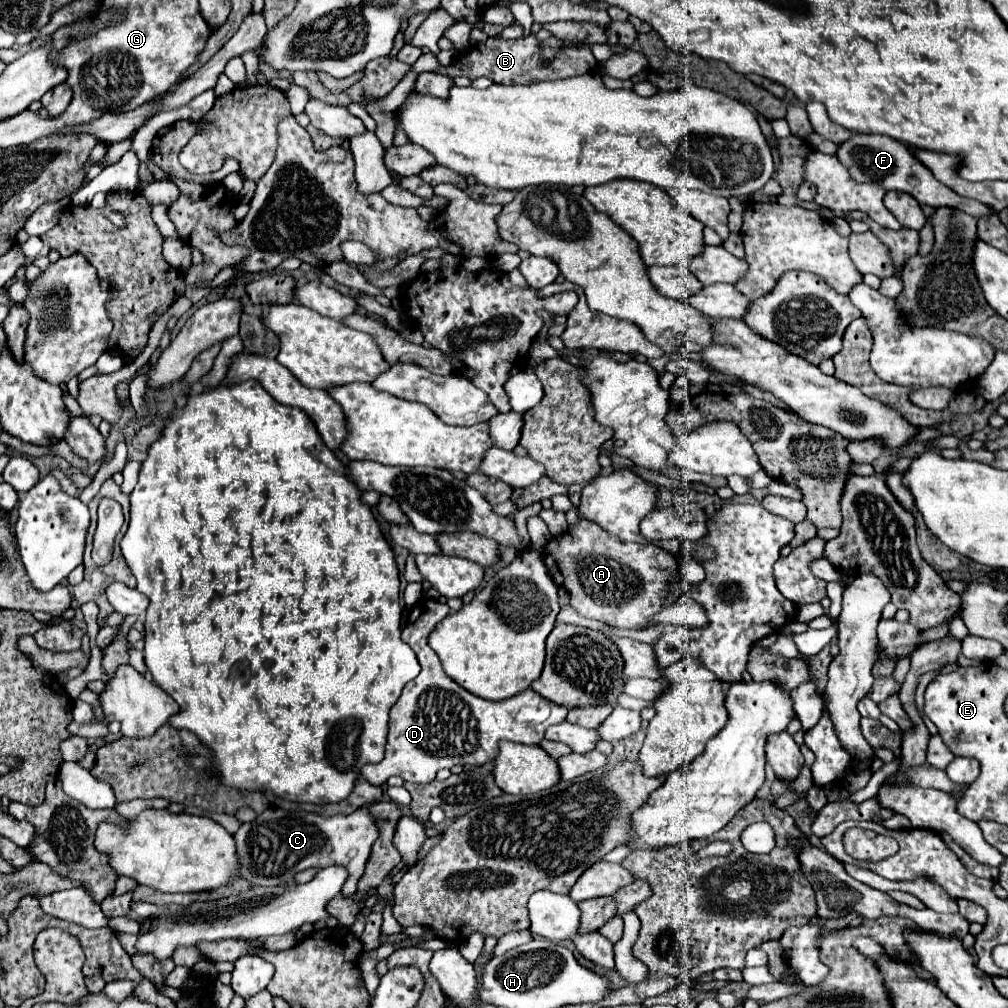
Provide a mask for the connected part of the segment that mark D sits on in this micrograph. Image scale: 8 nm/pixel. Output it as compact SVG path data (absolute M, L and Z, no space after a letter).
M421 597L407 619L407 625L401 633L401 639L415 651L421 673L403 687L397 703L391 709L389 717L389 735L387 735L387 745L385 745L385 757L379 763L367 763L361 767L361 777L365 777L373 785L383 785L391 775L399 775L405 781L411 783L431 783L435 779L435 773L443 767L451 769L453 765L485 765L487 761L493 761L499 755L499 741L513 741L513 743L523 743L523 745L539 745L545 737L547 727L557 725L559 721L565 721L567 709L561 705L555 705L541 695L537 695L533 689L527 689L511 699L505 701L487 701L481 697L471 695L463 687L459 687L453 679L447 677L443 671L443 665L437 657L437 653L429 647L427 639L435 631L435 627L449 615L449 607L437 603L435 599Z

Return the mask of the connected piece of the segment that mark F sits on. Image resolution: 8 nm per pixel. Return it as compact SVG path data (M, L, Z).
M855 135L853 139L849 139L849 141L839 145L837 159L851 171L855 181L859 181L859 183L877 183L877 185L883 185L887 191L909 193L919 203L931 205L933 209L947 205L947 207L963 211L963 213L969 213L973 217L987 217L987 215L993 213L987 205L983 205L983 203L979 203L975 199L959 197L949 187L945 187L943 183L935 181L933 173L925 165L915 161L915 155L907 149L907 145L903 145L903 143L899 143L899 141L891 139L891 137L883 137L883 135Z

